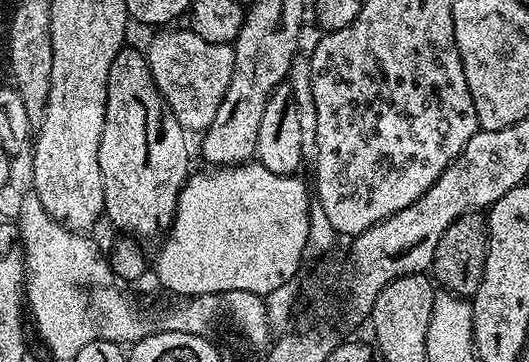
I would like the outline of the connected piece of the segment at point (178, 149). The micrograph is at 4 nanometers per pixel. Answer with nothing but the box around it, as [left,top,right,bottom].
[99,47,191,237]

